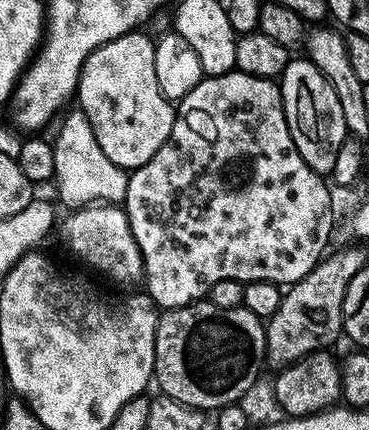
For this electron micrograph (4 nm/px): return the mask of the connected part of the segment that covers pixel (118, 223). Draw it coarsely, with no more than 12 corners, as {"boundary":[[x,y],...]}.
{"boundary":[[119,204],[73,208],[64,245],[116,285],[144,280],[142,251]]}

